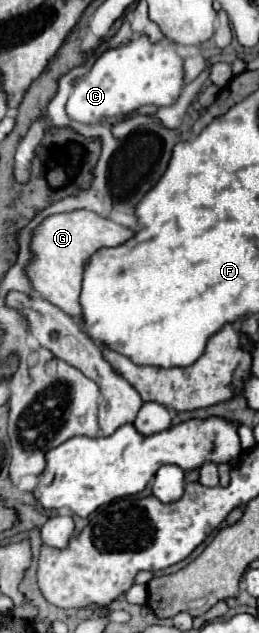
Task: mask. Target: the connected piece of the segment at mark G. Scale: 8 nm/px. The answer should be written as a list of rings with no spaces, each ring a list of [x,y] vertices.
[[[72,210],[62,214],[52,214],[44,218],[32,232],[30,252],[32,258],[26,266],[32,290],[36,290],[44,300],[56,304],[76,322],[80,322],[80,272],[84,272],[84,260],[96,252],[96,248],[110,248],[122,244],[132,236],[132,230],[116,224],[110,218],[98,216],[90,210]]]

